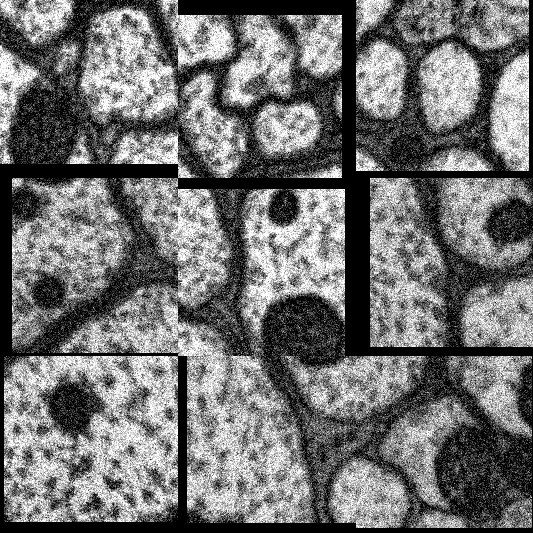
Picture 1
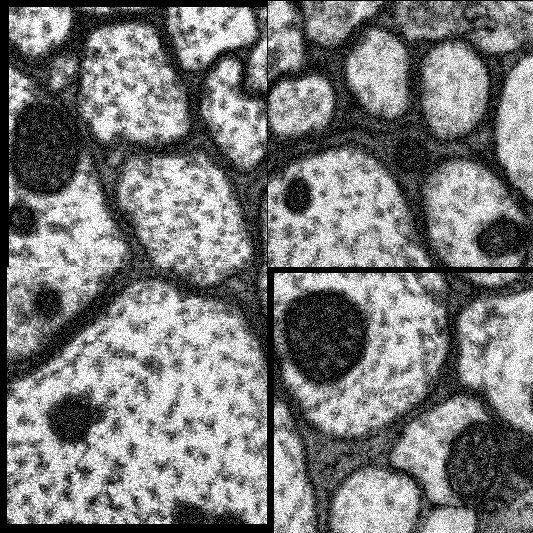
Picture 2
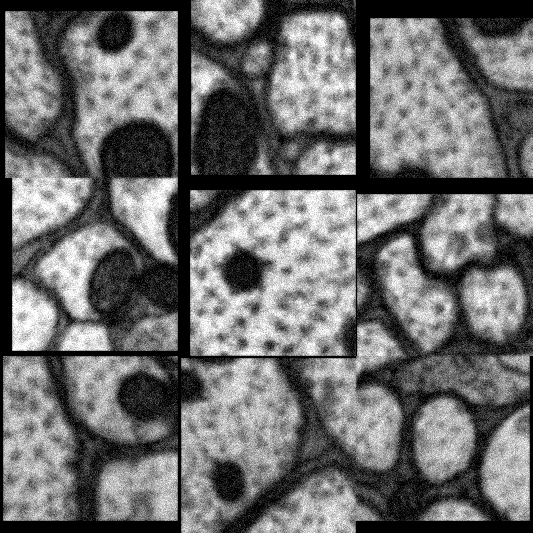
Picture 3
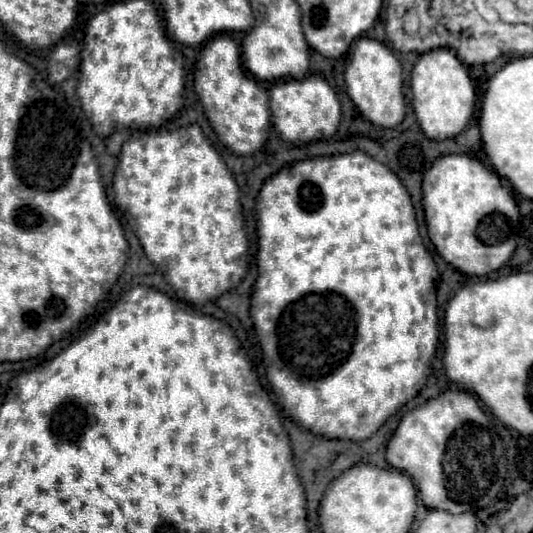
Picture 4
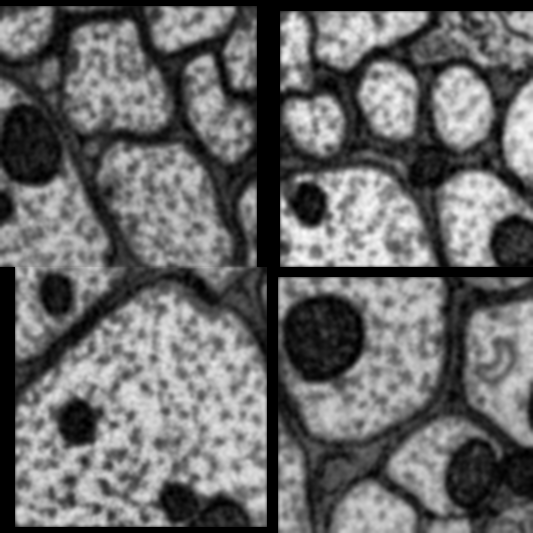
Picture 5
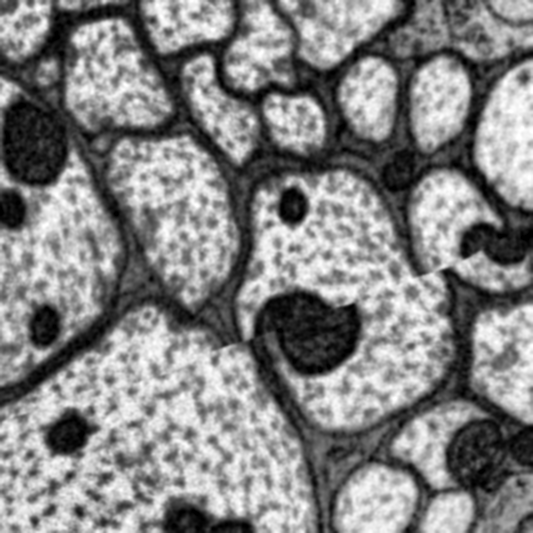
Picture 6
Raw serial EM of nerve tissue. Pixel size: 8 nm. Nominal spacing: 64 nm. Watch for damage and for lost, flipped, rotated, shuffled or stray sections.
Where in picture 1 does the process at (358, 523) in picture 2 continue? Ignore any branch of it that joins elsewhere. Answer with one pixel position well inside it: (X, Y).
(361, 504)

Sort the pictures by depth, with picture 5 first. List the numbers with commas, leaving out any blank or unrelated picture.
5, 3, 6, 1, 2, 4

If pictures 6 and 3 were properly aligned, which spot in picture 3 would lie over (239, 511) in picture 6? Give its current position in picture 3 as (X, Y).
(416, 162)

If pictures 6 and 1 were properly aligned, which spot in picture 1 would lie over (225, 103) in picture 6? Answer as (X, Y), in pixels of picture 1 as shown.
(219, 122)

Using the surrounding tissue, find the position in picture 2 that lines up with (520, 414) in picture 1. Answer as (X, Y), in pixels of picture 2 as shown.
(529, 412)

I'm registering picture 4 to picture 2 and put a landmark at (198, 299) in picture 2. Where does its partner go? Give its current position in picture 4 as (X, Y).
(190, 316)

